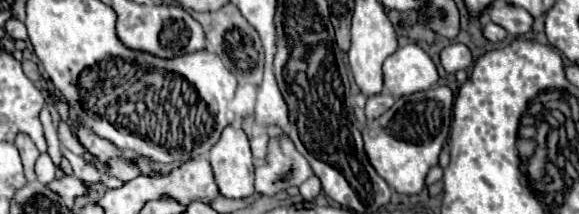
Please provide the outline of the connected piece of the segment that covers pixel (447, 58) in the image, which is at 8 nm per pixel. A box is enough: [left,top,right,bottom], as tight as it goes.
[440,44,472,74]

